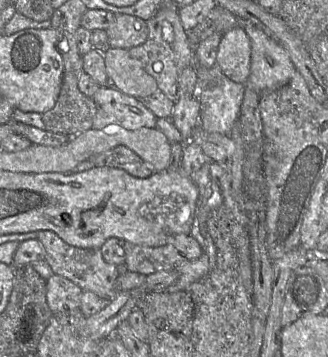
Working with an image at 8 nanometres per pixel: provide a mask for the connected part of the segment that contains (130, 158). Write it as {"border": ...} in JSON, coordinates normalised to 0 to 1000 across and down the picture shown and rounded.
{"border":[[[381,409],[351,412],[268,448],[280,448],[290,468],[372,473],[418,499],[451,499],[470,485],[451,459]]]}

